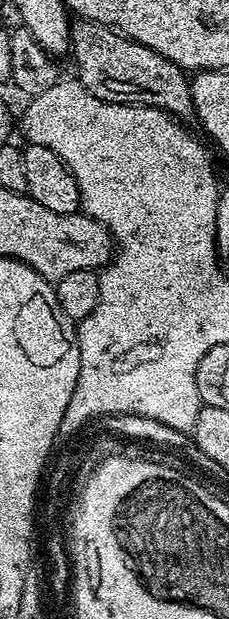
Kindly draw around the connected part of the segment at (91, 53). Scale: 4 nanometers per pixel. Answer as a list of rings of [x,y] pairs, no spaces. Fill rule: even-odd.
[[[76,20],[71,23],[70,58],[76,61],[75,77],[98,100],[127,106],[152,106],[164,110],[177,120],[192,118],[192,84],[189,75],[178,64],[158,52],[138,44],[111,26]]]

